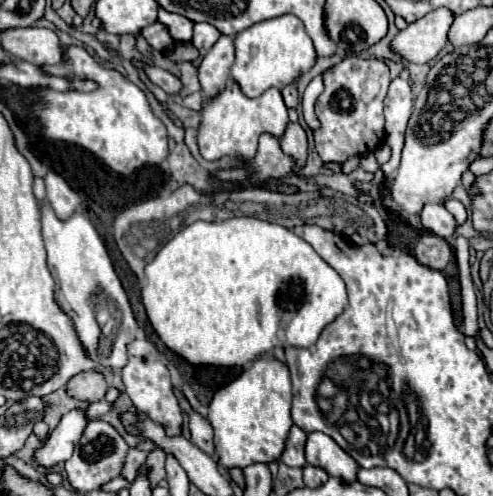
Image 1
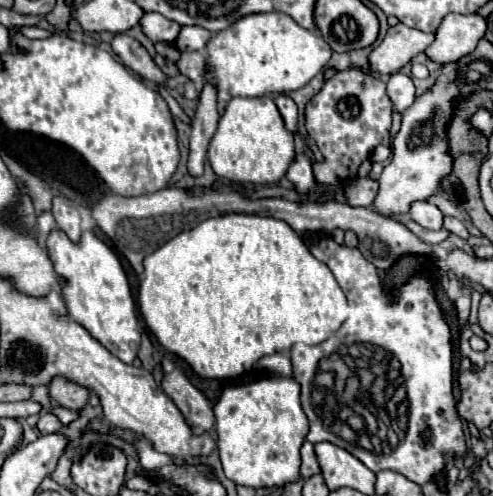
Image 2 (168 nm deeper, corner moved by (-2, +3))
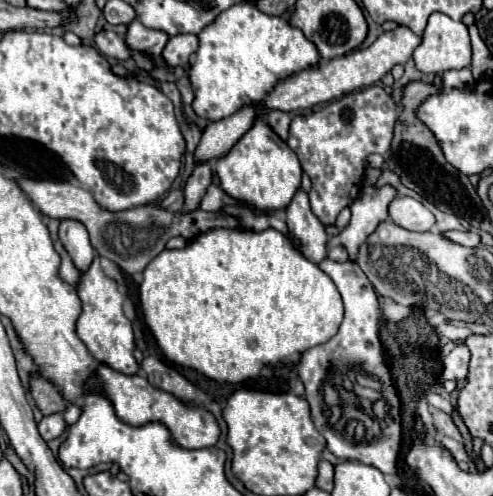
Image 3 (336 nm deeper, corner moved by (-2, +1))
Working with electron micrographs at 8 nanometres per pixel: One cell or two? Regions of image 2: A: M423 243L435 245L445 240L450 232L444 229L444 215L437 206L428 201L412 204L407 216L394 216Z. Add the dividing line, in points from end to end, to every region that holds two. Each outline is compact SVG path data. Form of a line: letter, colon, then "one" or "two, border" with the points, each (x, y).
A: two, border (407, 216), (428, 229), (443, 229)

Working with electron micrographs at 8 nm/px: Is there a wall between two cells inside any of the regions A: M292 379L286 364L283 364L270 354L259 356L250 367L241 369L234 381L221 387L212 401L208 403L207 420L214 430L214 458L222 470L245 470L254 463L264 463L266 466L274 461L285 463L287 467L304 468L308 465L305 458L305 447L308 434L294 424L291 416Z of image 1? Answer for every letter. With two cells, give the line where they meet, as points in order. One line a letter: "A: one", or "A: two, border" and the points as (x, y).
A: two, border (293, 423), (289, 429), (284, 450), (279, 458), (280, 460)

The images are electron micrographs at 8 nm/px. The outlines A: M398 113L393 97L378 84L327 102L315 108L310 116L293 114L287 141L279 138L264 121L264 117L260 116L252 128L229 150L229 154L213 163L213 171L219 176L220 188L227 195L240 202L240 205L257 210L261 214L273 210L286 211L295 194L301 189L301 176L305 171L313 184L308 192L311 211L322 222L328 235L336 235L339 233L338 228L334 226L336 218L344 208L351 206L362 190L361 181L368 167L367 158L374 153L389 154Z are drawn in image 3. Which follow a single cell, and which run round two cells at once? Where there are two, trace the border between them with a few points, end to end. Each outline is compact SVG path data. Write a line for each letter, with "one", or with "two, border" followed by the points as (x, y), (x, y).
A: two, border (286, 141), (286, 144), (296, 156), (303, 170)

